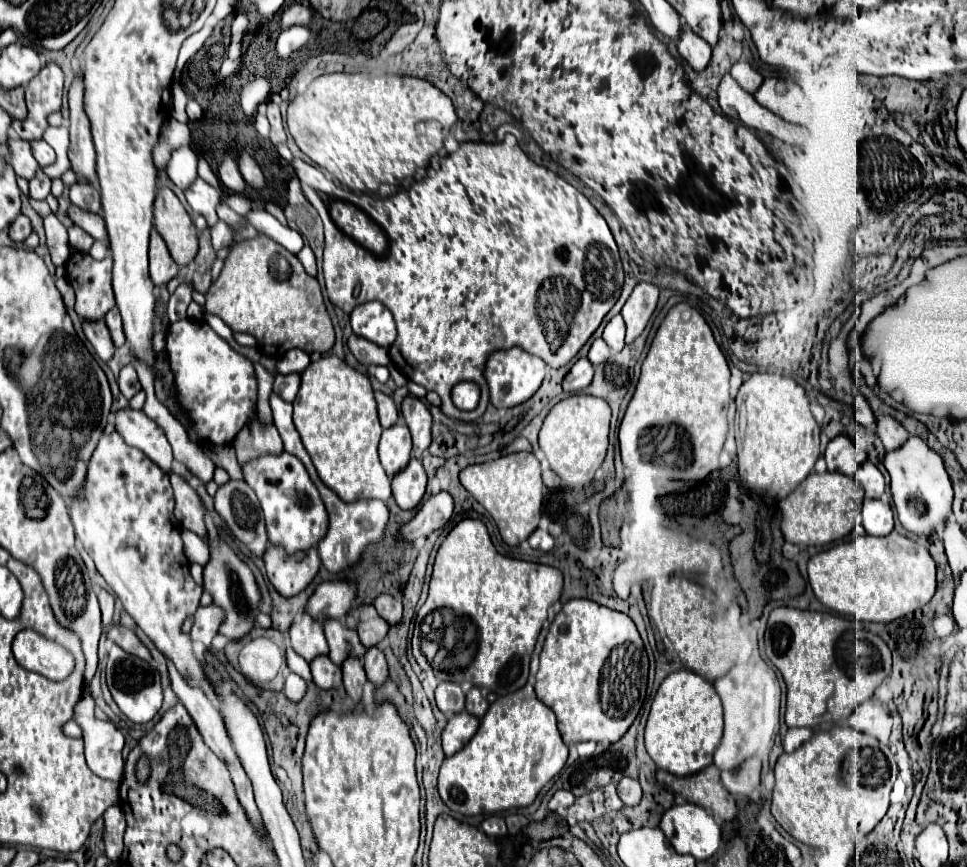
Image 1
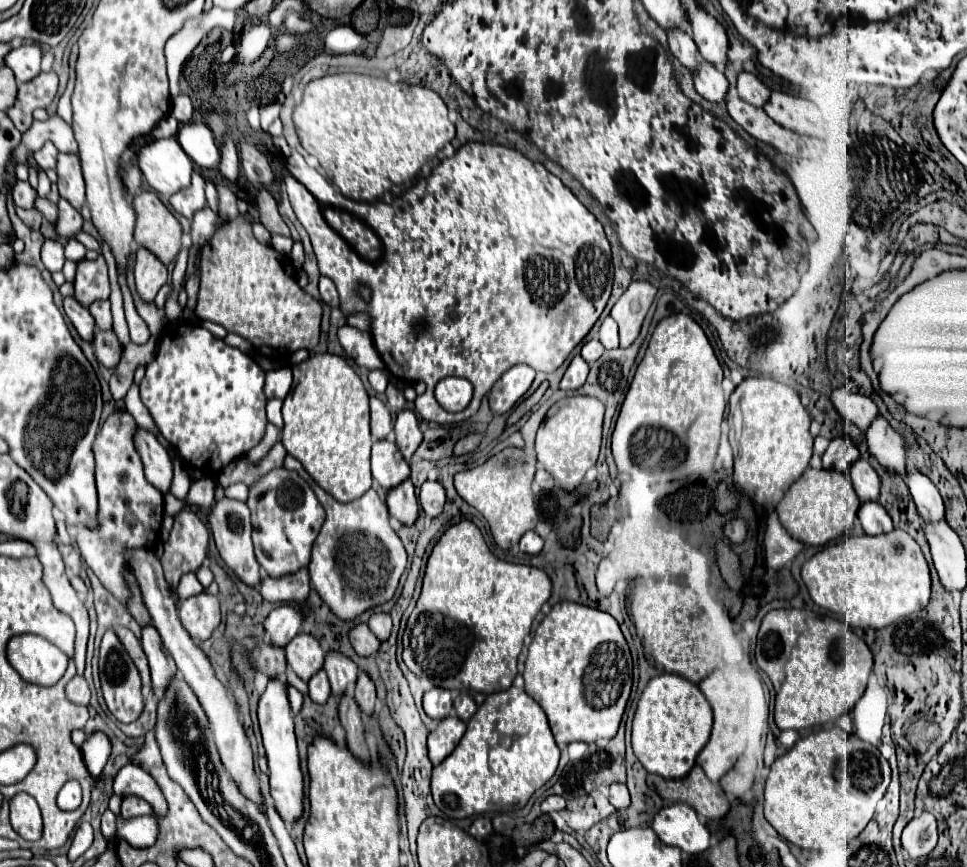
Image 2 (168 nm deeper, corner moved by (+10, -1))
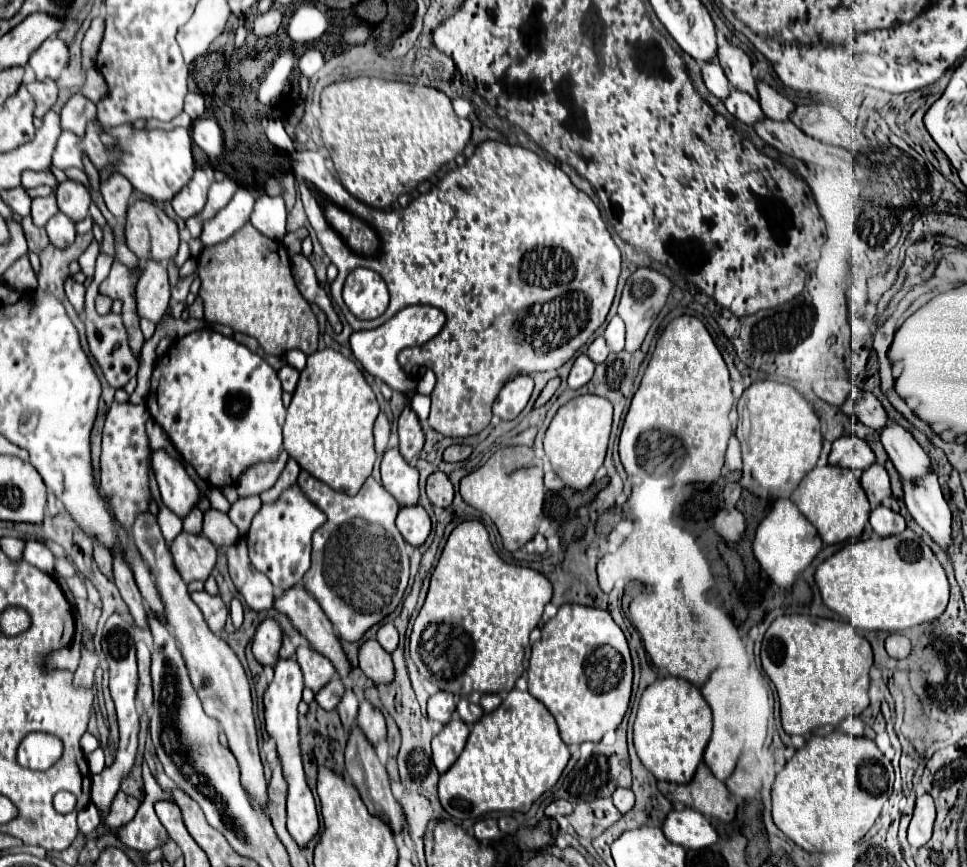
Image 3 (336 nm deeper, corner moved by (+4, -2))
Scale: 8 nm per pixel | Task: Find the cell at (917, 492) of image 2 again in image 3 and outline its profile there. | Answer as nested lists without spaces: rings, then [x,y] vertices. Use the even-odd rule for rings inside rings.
[[[891,421],[879,433],[881,443],[893,461],[895,469],[905,477],[921,477],[929,471],[931,463],[921,445],[913,439],[913,435],[903,429],[899,423]]]

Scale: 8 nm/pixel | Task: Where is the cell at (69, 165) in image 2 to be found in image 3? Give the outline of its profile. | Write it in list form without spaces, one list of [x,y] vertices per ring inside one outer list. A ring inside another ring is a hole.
[[[77,181],[59,183],[59,187],[55,191],[55,197],[57,197],[59,211],[63,215],[67,215],[71,221],[79,223],[89,215],[91,197],[89,197],[89,191],[85,189],[85,185],[81,185]]]

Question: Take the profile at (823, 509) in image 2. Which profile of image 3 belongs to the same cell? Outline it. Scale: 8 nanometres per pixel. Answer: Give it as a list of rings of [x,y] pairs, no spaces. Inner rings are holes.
[[[815,467],[809,471],[799,487],[793,491],[791,501],[799,507],[799,511],[817,527],[823,543],[843,543],[847,539],[861,537],[867,521],[869,521],[869,501],[867,495],[851,469],[841,467]]]

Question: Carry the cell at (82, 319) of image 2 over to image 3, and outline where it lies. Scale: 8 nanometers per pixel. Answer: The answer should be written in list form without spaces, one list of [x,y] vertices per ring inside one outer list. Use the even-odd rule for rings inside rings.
[[[67,277],[65,279],[65,293],[67,293],[67,299],[71,301],[71,305],[75,307],[75,311],[81,313],[83,311],[83,301],[85,301],[85,285]]]

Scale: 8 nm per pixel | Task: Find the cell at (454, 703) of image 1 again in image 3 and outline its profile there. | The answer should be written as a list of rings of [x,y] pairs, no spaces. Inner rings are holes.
[[[439,691],[435,693],[429,701],[427,701],[427,715],[433,721],[439,723],[447,723],[451,719],[451,715],[455,713],[455,701],[453,701],[453,693],[447,691]]]

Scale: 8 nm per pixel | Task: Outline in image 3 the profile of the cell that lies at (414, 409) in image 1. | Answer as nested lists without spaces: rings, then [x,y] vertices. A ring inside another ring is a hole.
[[[405,405],[401,417],[399,417],[399,451],[405,457],[407,463],[413,463],[425,443],[425,435],[421,431],[419,419],[411,405]]]

